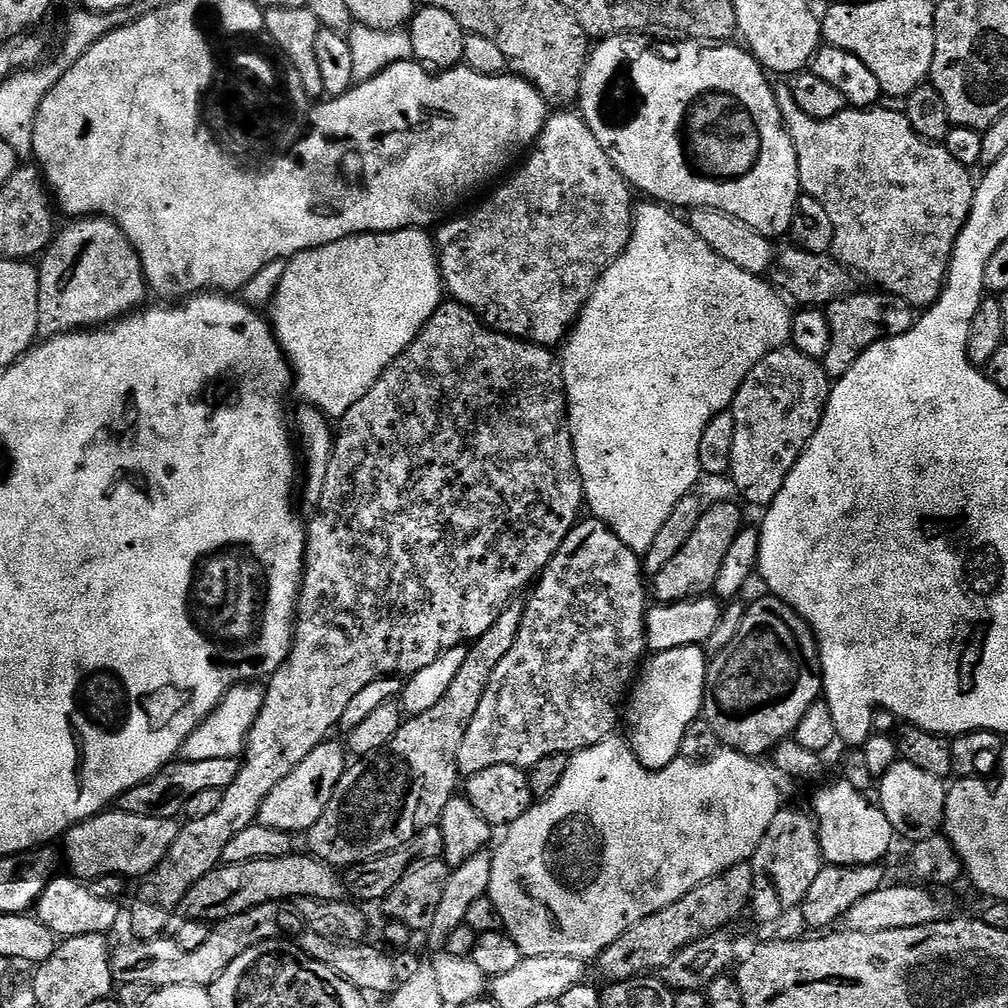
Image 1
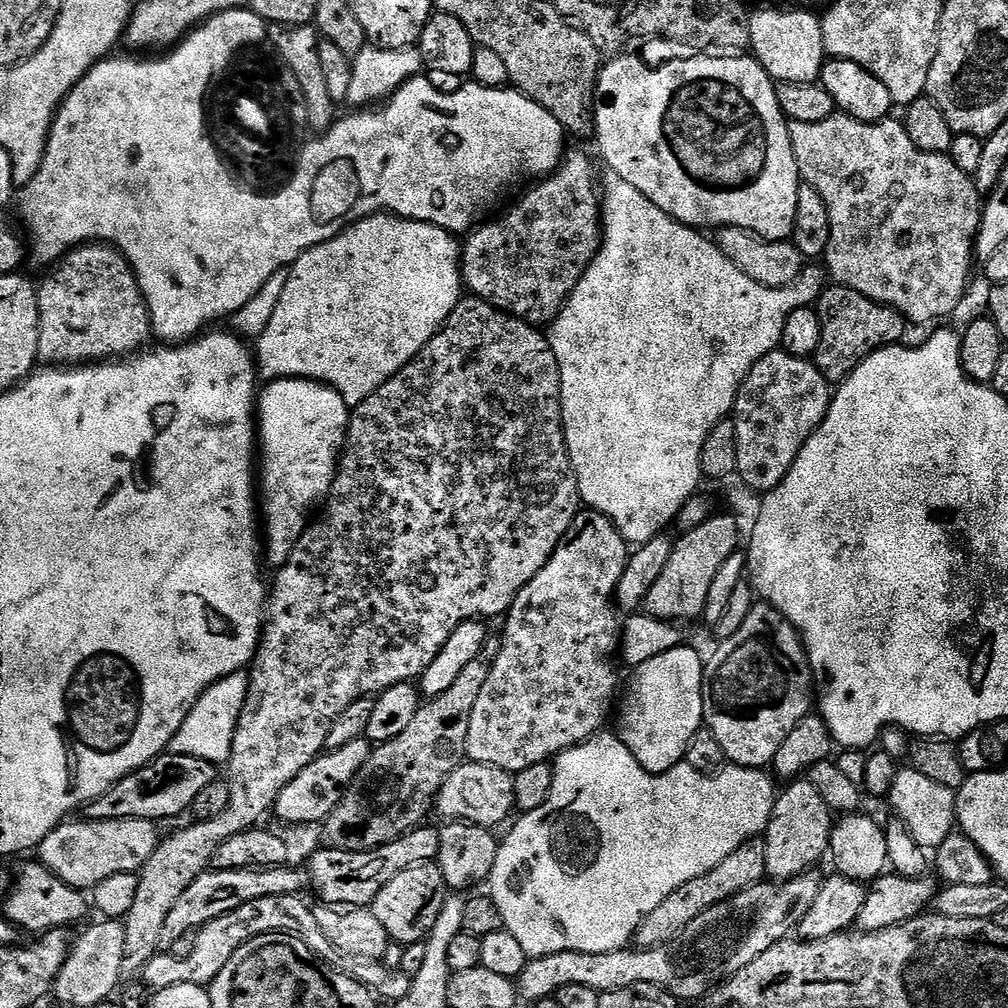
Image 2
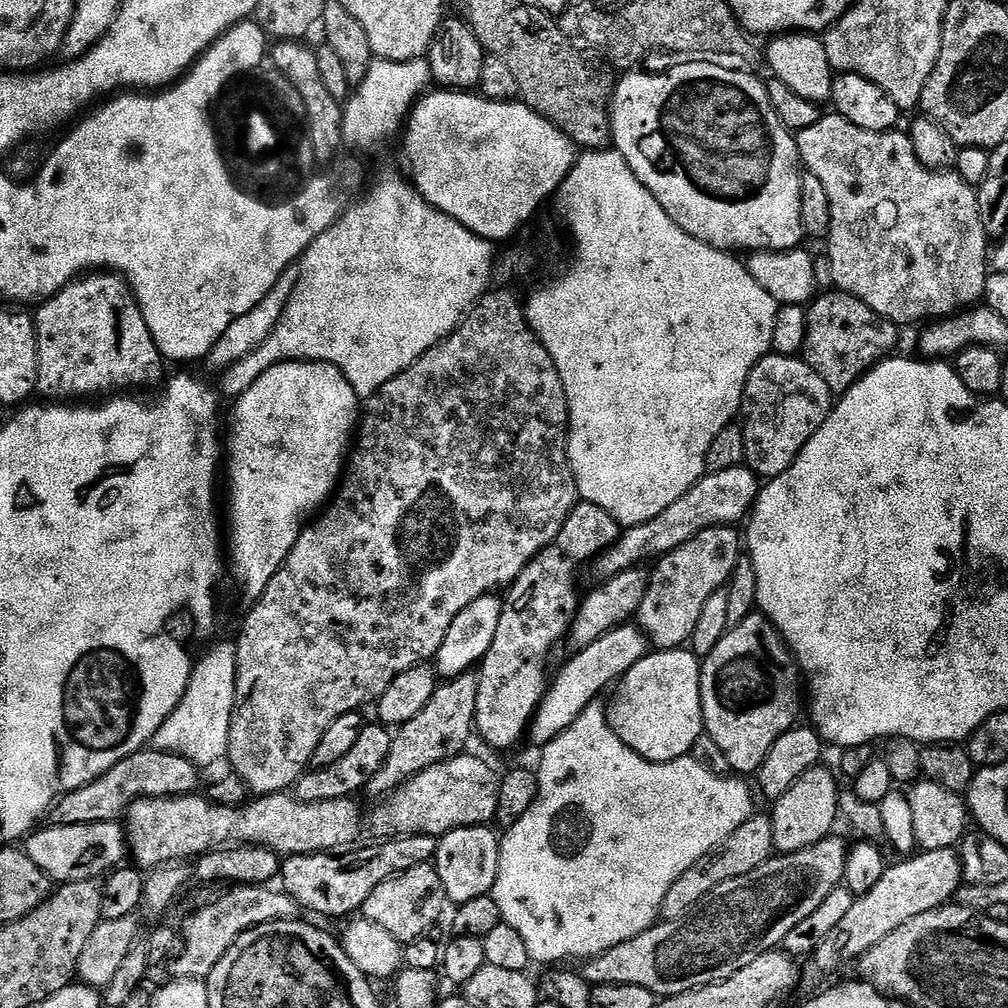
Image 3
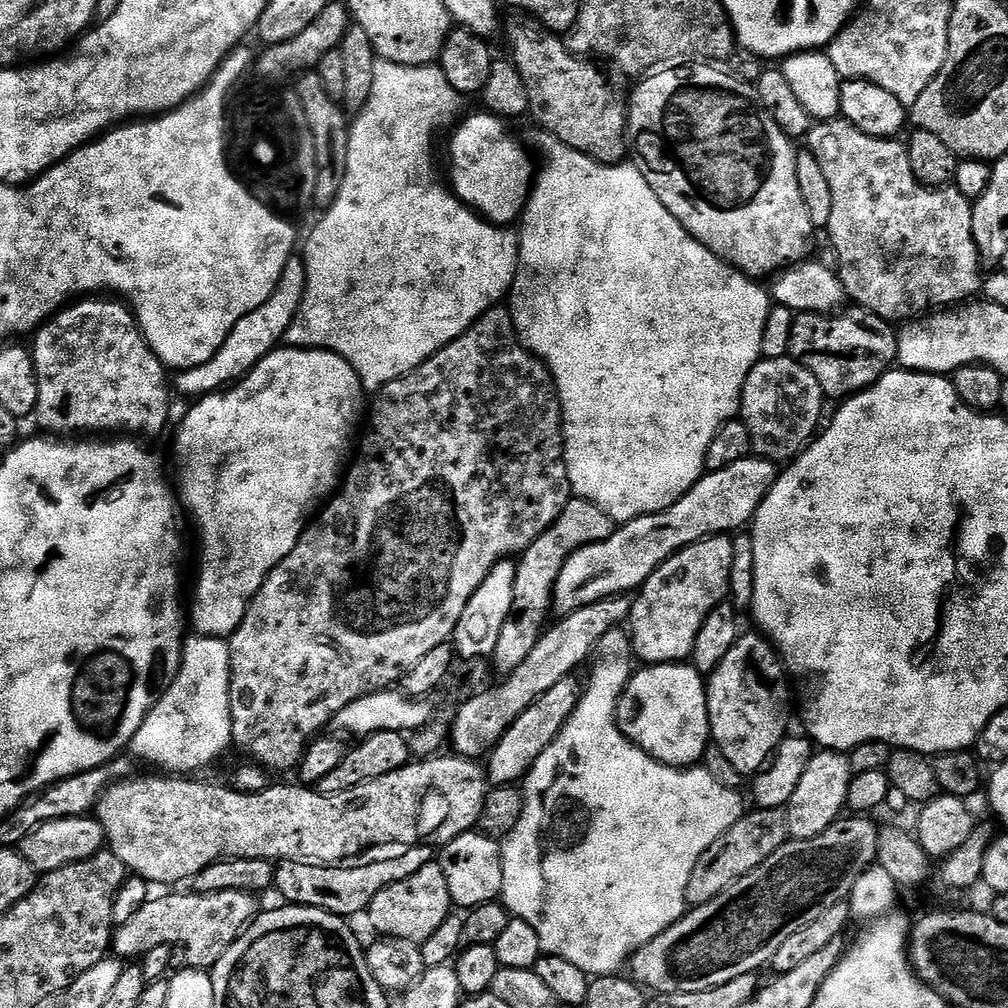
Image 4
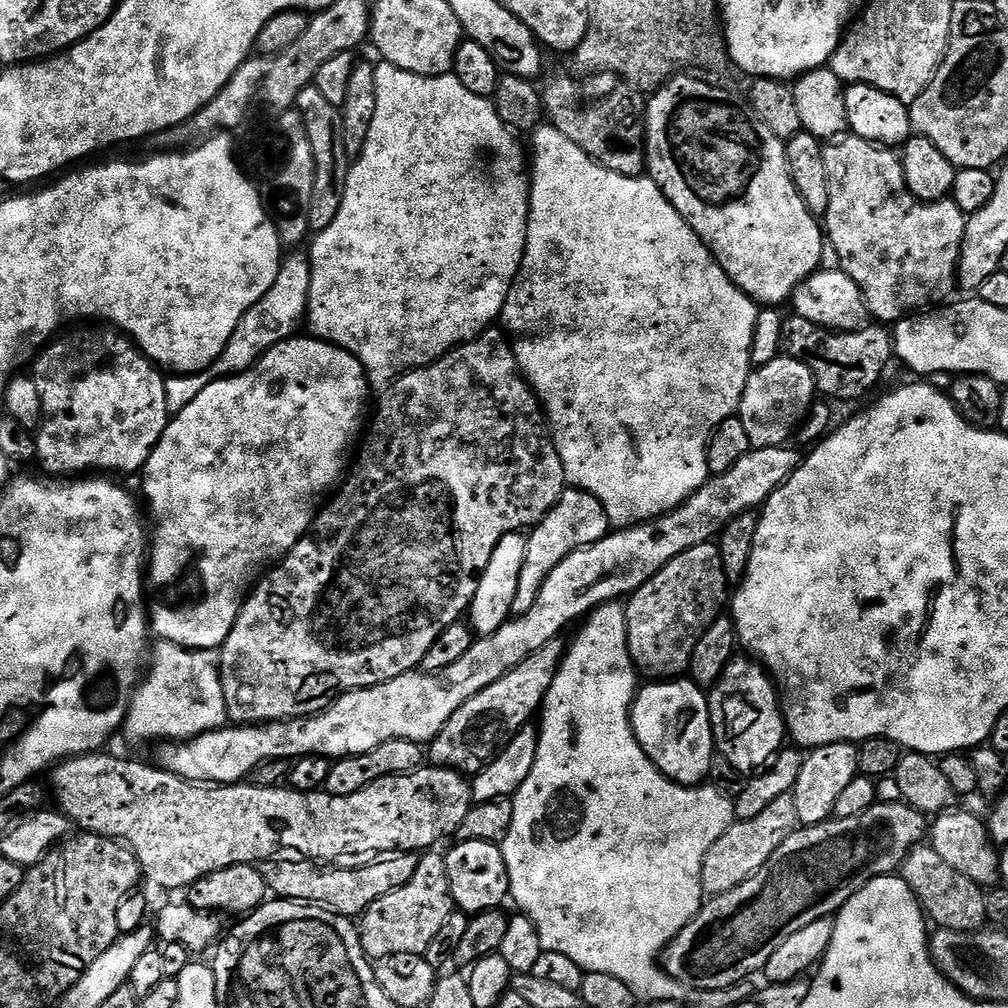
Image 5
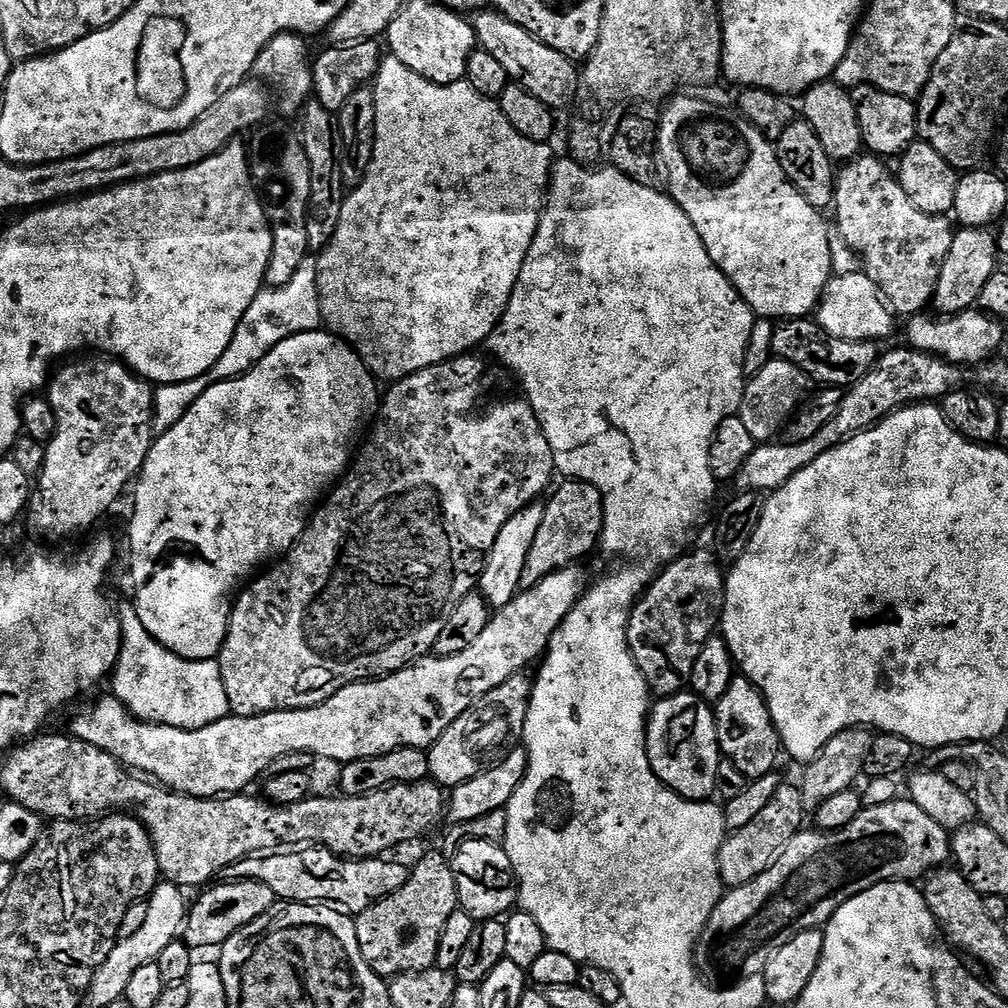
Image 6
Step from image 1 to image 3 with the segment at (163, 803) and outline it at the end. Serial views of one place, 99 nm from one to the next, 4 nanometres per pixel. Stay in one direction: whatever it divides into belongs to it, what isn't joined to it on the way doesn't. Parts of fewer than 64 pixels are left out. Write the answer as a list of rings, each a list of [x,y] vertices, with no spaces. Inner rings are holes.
[[[152,746],[141,748],[139,752],[130,754],[130,758],[122,758],[122,762],[118,762],[118,766],[110,766],[110,770],[106,770],[106,774],[102,774],[102,778],[94,778],[94,782],[60,797],[48,809],[46,820],[51,826],[86,826],[94,822],[117,822],[127,813],[129,806],[139,800],[193,795],[199,789],[196,787],[200,784],[200,772],[201,769],[197,764],[178,754],[157,752]]]

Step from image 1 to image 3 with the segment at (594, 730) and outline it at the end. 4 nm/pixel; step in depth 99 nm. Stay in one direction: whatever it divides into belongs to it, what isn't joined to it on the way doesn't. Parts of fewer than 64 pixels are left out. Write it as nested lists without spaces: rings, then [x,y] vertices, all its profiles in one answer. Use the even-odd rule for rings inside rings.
[[[577,503],[558,538],[543,548],[507,589],[494,642],[490,642],[490,650],[478,665],[480,681],[474,732],[490,747],[512,748],[529,735],[534,714],[550,683],[548,655],[563,636],[565,639],[569,635],[572,620],[580,608],[582,596],[576,593],[576,575],[583,564],[591,565],[616,543],[621,531],[602,506]]]

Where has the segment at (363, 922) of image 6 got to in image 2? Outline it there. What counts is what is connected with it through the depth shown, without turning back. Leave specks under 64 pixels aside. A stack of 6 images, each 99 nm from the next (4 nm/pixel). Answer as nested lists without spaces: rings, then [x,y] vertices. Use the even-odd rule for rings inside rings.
[[[431,862],[416,864],[413,868],[402,870],[402,874],[394,874],[370,905],[374,918],[382,922],[389,941],[400,943],[400,946],[421,943],[427,937],[428,931],[438,922],[438,914],[445,900],[450,895],[450,889],[439,863]]]

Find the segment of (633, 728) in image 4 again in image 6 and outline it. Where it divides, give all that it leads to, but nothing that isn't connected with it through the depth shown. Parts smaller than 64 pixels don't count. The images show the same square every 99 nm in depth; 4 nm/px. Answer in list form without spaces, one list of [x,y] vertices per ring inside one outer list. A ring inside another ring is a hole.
[[[691,690],[657,699],[651,705],[648,717],[648,757],[654,774],[671,792],[687,800],[711,801],[717,795],[716,783],[722,759],[713,705]]]

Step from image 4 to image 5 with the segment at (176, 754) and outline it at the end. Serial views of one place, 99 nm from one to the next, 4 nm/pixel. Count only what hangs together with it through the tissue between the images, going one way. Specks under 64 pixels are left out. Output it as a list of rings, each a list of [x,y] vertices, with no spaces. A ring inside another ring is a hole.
[[[157,639],[150,652],[150,667],[128,707],[122,736],[132,744],[144,744],[151,736],[156,742],[183,742],[193,740],[204,732],[215,732],[217,728],[225,727],[228,723],[228,711],[220,681],[219,651],[211,648],[183,648],[169,640]]]

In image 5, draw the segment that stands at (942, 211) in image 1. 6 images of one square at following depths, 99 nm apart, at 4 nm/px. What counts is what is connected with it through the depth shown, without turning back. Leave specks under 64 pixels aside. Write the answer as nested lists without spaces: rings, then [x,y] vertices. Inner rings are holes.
[[[845,134],[831,142],[824,144],[824,157],[826,158],[826,182],[830,186],[830,206],[822,217],[823,227],[826,229],[826,240],[831,248],[838,250],[840,259],[839,271],[844,272],[862,290],[864,301],[868,306],[869,317],[873,321],[879,322],[884,326],[895,325],[897,320],[903,320],[905,316],[919,313],[921,310],[931,309],[941,302],[947,301],[952,292],[952,287],[957,287],[958,281],[956,271],[960,265],[960,251],[962,250],[962,238],[966,230],[966,213],[952,201],[936,200],[933,204],[925,204],[906,186],[904,177],[904,162],[899,155],[896,156],[891,147],[872,144],[869,140],[863,140],[851,134]]]

